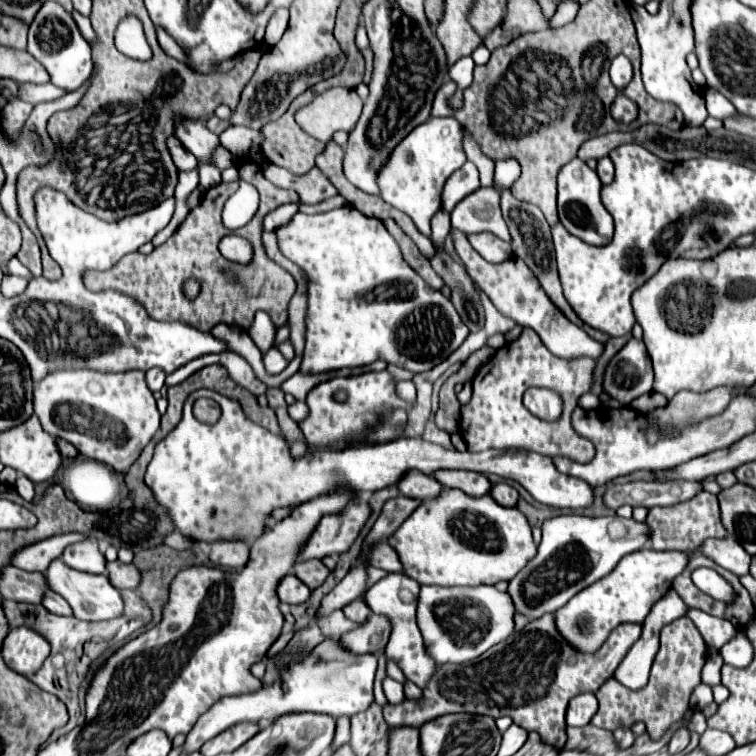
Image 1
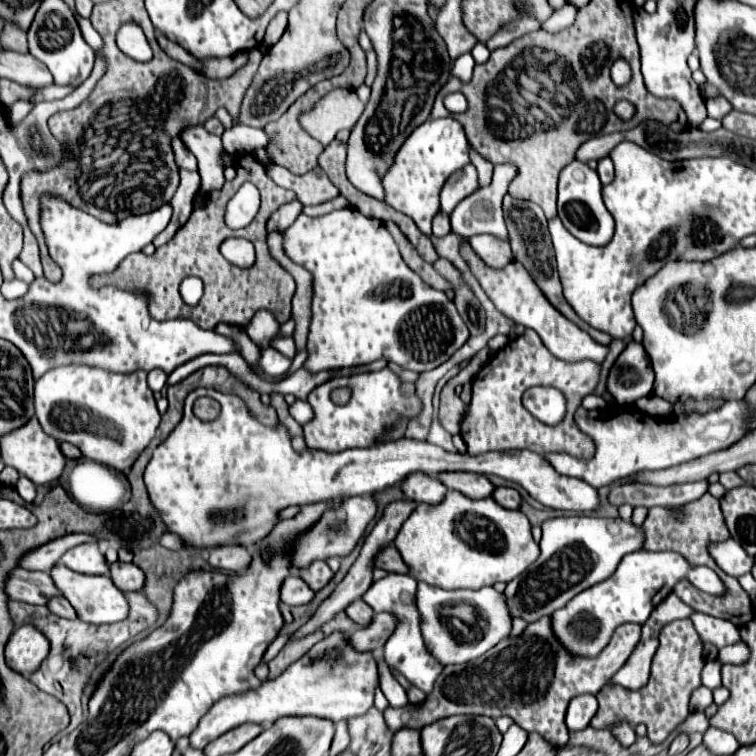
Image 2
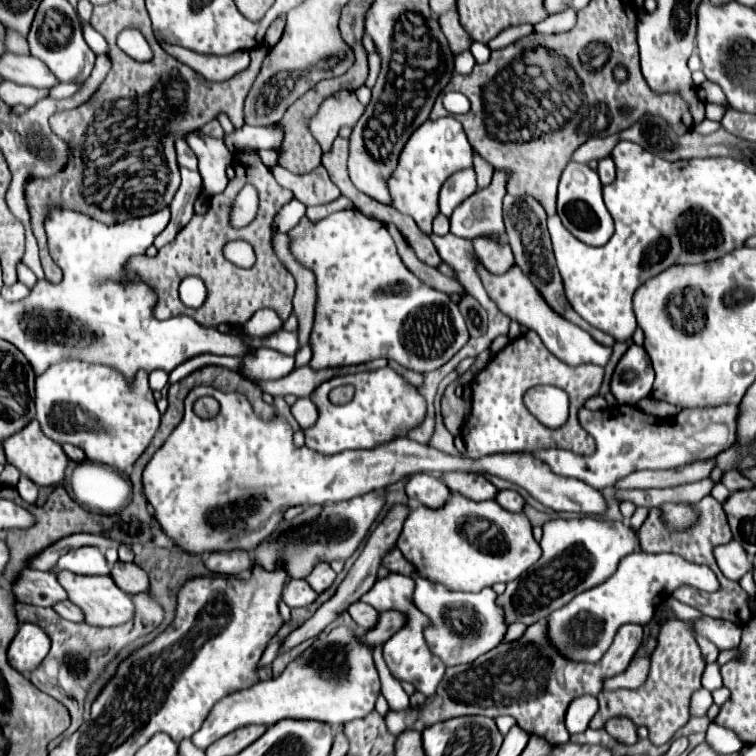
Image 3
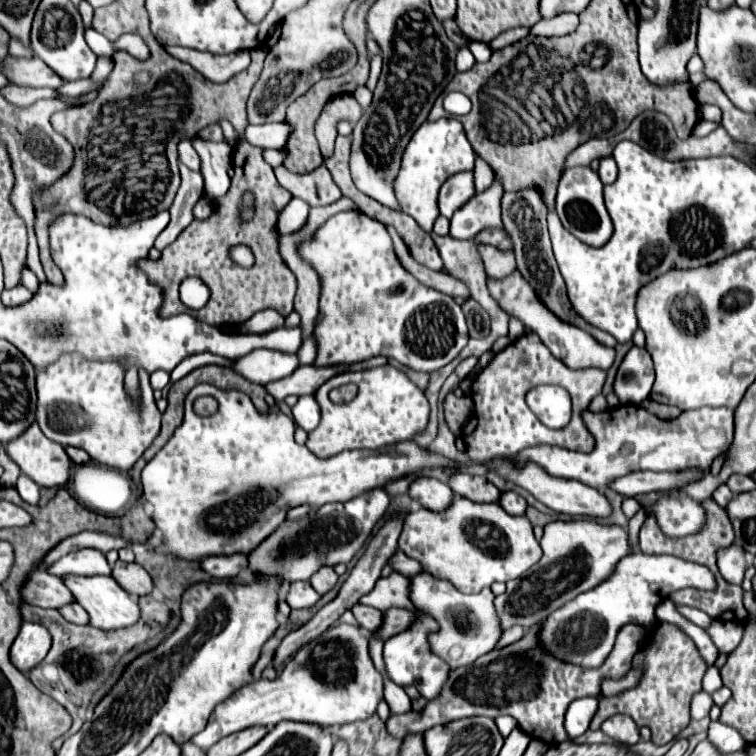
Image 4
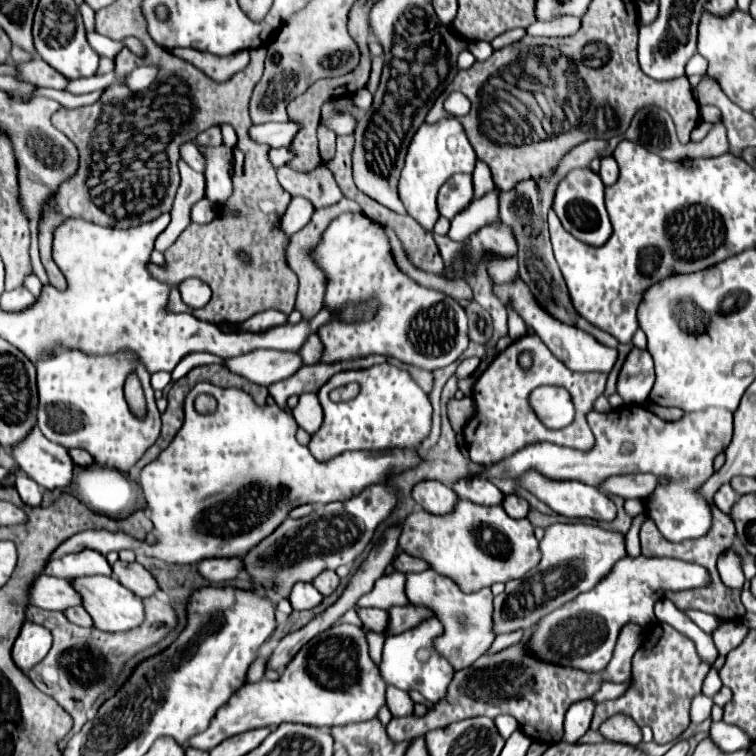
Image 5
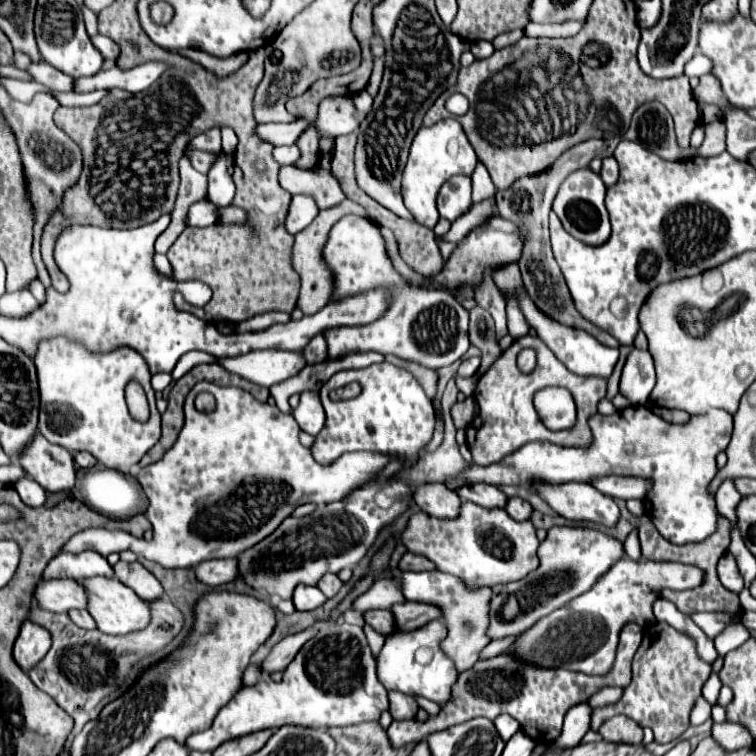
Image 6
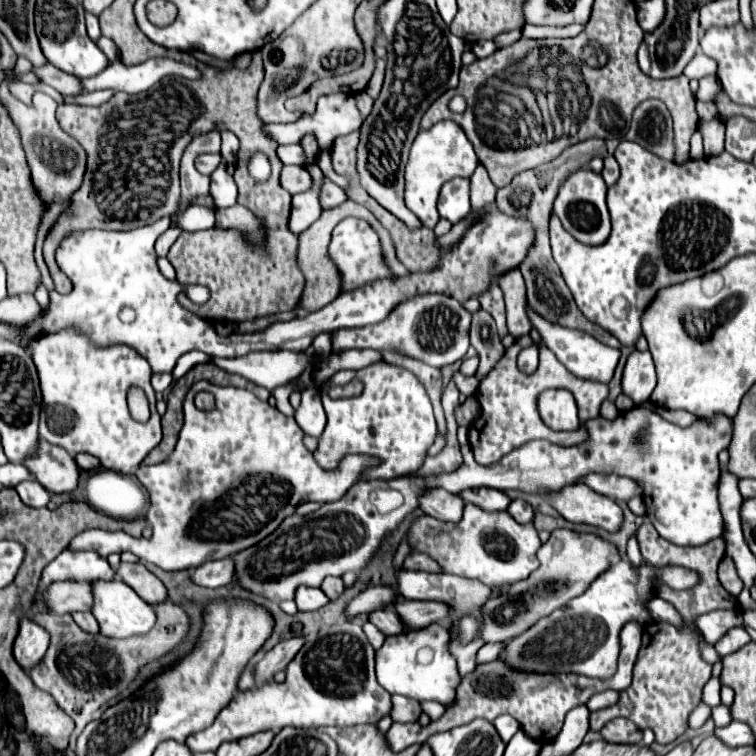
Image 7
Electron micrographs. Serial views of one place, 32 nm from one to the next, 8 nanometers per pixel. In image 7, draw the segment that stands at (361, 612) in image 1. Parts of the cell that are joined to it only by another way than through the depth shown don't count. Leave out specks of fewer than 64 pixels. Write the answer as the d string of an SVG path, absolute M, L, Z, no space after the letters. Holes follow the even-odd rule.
M374 610L368 614L368 620L386 636L392 636L392 634L402 634L406 632L404 624L400 622L400 618L396 616L394 610Z

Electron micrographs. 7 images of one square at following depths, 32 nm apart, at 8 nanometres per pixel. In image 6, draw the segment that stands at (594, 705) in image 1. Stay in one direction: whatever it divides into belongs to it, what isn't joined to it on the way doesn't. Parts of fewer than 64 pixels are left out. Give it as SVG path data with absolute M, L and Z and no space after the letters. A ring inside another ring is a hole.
M580 702L572 706L572 710L568 710L564 718L564 730L556 740L556 744L552 746L558 746L558 748L578 746L582 736L590 730L590 714L592 714L592 706L588 702Z

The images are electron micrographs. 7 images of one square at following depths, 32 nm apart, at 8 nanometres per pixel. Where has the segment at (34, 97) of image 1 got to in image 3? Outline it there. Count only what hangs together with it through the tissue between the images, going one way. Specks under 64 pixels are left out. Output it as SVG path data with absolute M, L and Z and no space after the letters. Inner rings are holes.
M56 84L56 86L48 88L48 98L56 98L56 100L68 98L68 96L72 96L74 92L78 92L80 86L82 86L82 84Z

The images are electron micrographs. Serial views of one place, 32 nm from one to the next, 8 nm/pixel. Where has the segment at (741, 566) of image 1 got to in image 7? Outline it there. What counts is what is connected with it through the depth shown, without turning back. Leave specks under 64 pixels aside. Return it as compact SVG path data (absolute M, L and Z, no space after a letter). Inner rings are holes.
M724 556L724 558L720 560L718 578L722 586L724 586L730 594L734 594L734 596L738 596L738 594L742 592L742 588L744 588L744 584L740 582L740 576L736 574L736 566L734 566L732 558L728 556Z

